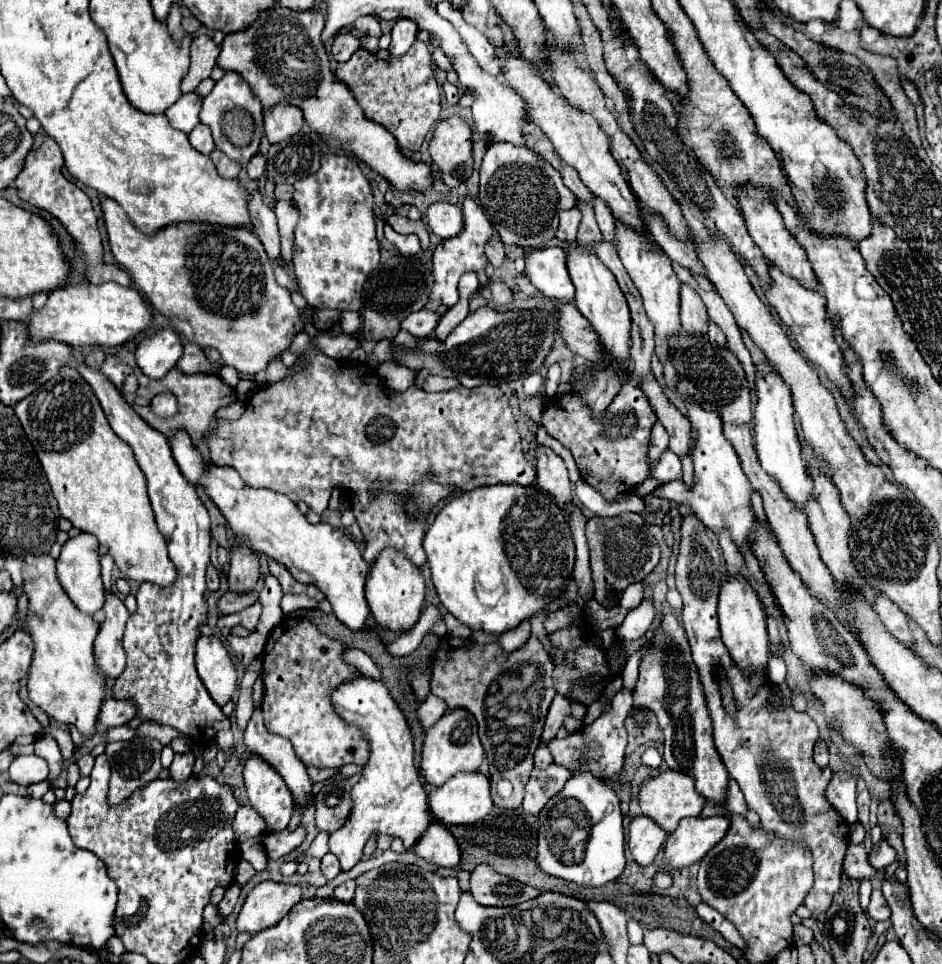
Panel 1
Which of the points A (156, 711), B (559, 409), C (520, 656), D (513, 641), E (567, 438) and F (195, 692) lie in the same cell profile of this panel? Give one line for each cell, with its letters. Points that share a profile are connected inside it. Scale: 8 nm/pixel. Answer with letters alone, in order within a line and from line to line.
A F
B E
C
D

